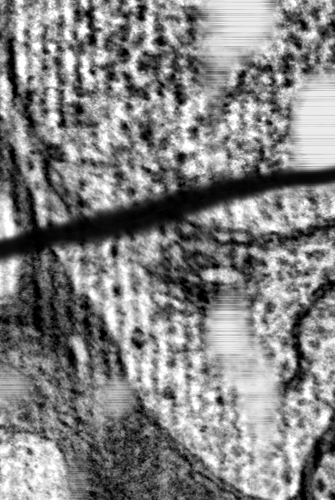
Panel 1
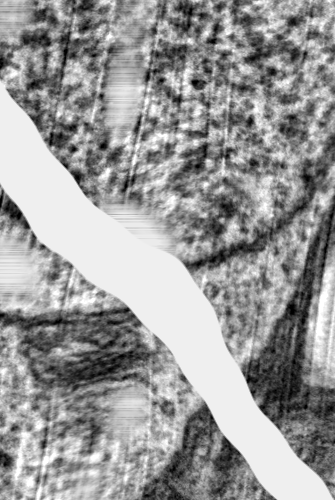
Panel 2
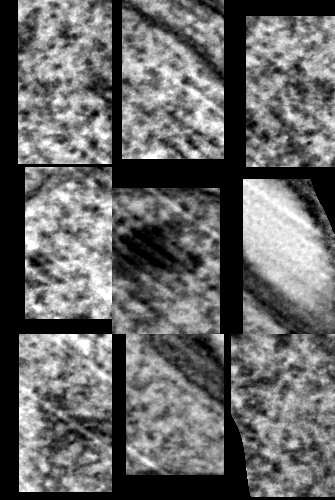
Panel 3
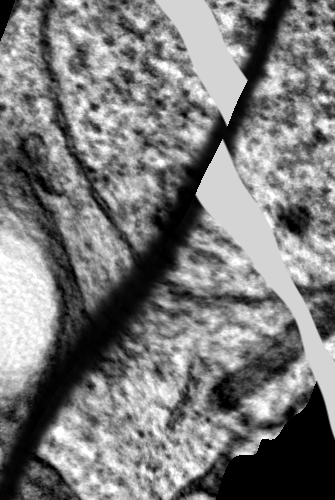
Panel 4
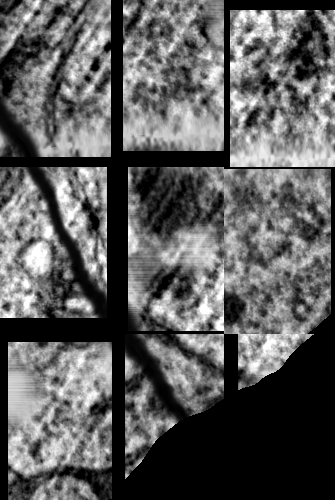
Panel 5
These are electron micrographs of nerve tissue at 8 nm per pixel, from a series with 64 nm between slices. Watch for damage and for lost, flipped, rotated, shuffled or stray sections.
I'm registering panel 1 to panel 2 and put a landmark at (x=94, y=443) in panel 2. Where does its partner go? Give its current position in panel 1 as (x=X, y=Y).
(x=209, y=382)

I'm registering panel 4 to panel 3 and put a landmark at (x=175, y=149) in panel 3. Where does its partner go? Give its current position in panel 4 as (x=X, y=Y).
(x=148, y=60)

